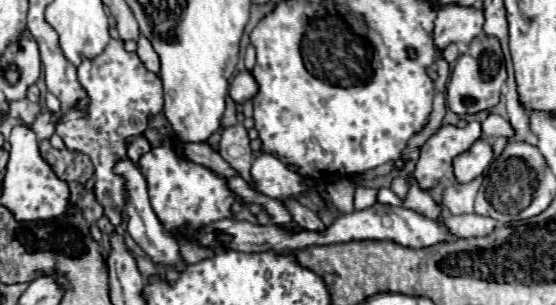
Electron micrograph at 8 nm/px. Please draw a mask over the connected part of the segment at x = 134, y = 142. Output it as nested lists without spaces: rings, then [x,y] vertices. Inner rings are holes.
[[[142,134],[140,136],[130,136],[130,142],[126,142],[126,154],[134,164],[138,164],[138,158],[148,150],[150,150],[150,144]]]

